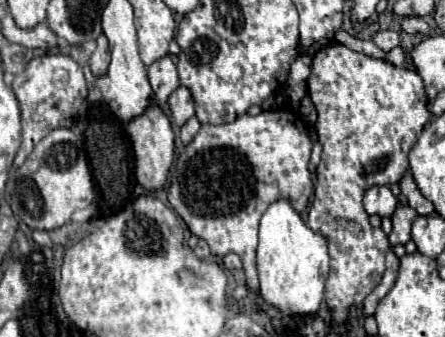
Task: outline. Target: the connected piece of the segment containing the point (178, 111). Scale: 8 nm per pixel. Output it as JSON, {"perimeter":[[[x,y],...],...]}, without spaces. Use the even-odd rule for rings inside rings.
{"perimeter":[[[179,87],[177,91],[173,91],[173,95],[169,97],[169,109],[171,109],[173,123],[177,125],[187,123],[195,115],[195,103],[187,87]]]}

